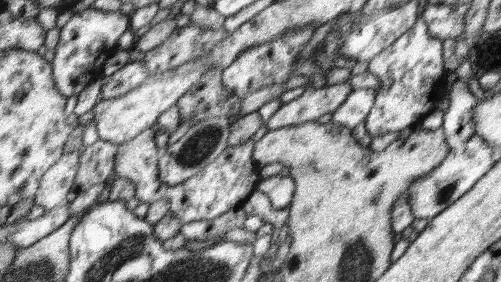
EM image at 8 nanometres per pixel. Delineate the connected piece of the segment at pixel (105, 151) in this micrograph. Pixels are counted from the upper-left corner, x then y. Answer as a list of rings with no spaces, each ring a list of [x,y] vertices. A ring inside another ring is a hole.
[[[97,140],[86,146],[85,152],[80,154],[79,169],[76,173],[71,191],[64,203],[71,203],[77,195],[83,194],[92,186],[110,180],[116,169],[118,158],[118,143]]]

